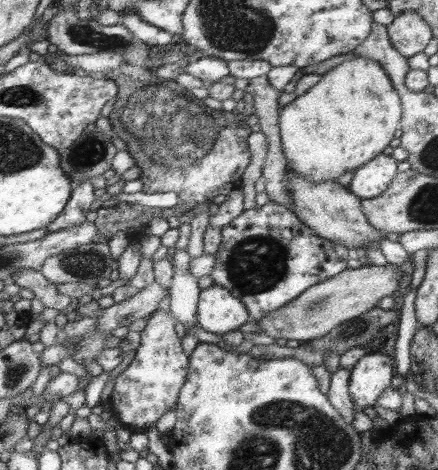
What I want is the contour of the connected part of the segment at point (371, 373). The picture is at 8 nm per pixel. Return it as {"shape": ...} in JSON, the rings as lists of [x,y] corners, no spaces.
{"shape":[[[387,354],[364,355],[350,370],[349,393],[356,406],[375,406],[394,378],[394,360]]]}

